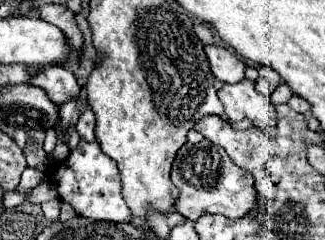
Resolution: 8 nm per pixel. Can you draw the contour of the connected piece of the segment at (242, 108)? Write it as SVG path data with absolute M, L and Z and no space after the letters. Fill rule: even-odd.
M243 79L233 85L223 85L219 89L219 99L229 121L249 119L255 127L265 131L273 131L277 125L273 103L267 95L257 91L255 81Z

